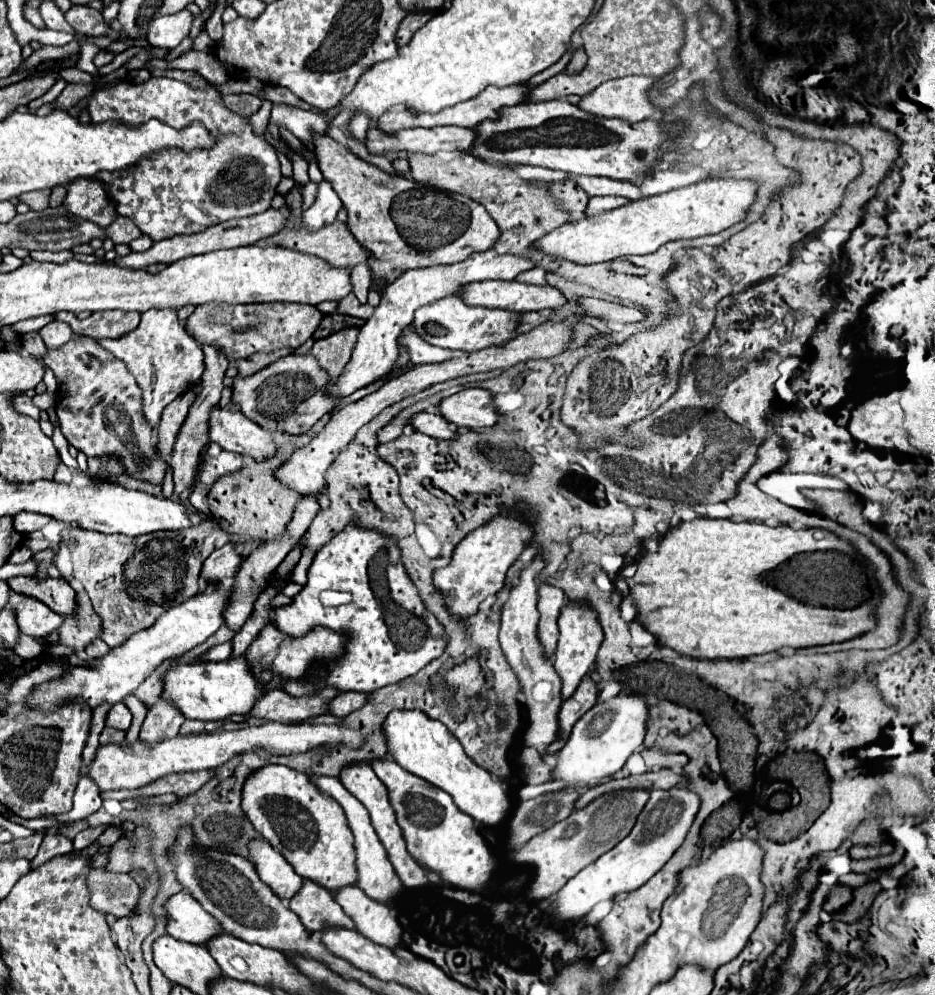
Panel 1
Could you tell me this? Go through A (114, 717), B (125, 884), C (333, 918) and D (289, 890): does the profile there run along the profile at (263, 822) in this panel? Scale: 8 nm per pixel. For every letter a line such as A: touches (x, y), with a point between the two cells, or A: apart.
A: apart
B: apart
C: touches (319, 885)
D: touches (283, 856)

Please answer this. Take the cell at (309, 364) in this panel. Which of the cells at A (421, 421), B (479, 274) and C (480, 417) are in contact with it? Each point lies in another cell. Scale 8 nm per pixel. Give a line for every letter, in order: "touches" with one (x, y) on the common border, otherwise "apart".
A: apart
B: touches (329, 391)
C: apart

